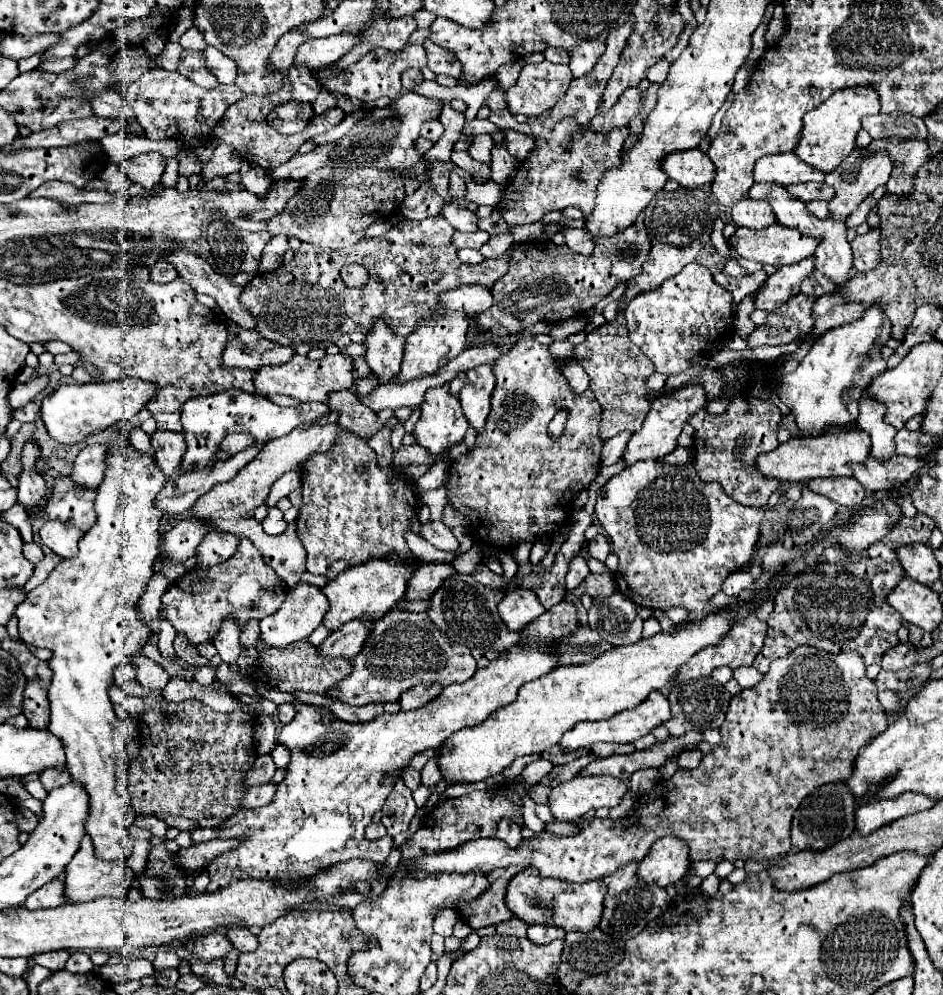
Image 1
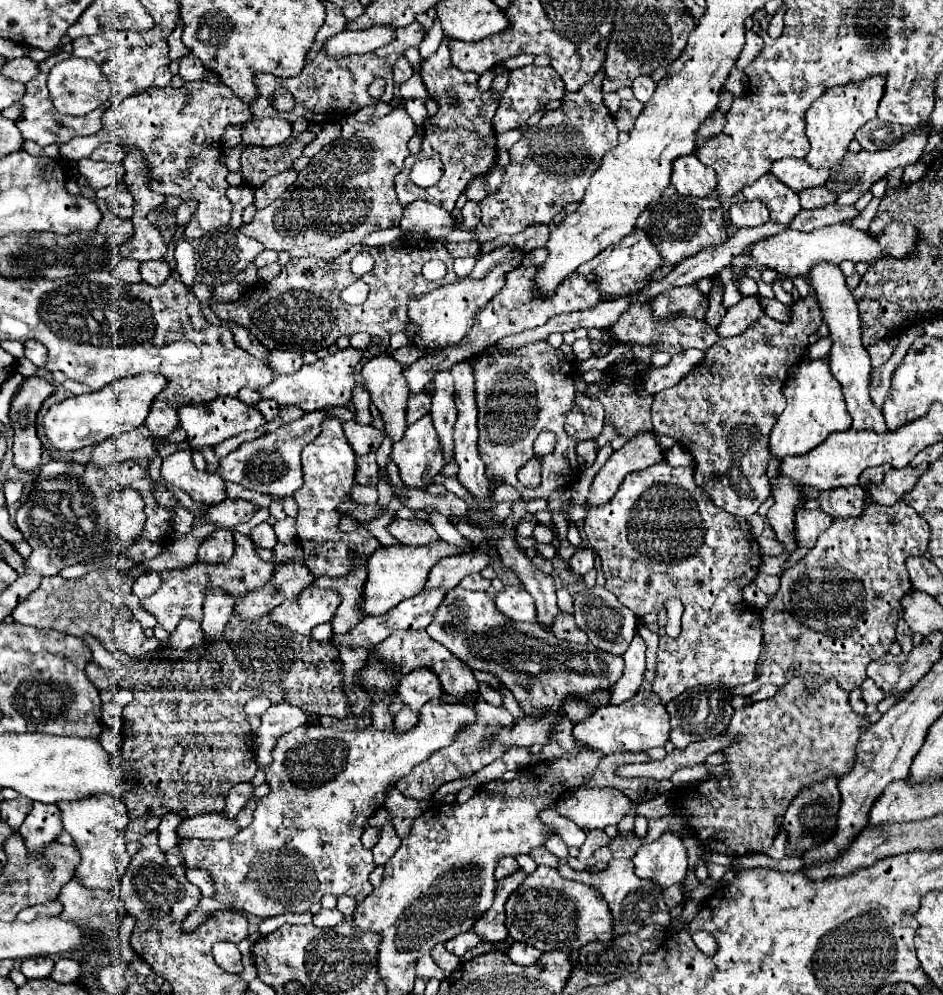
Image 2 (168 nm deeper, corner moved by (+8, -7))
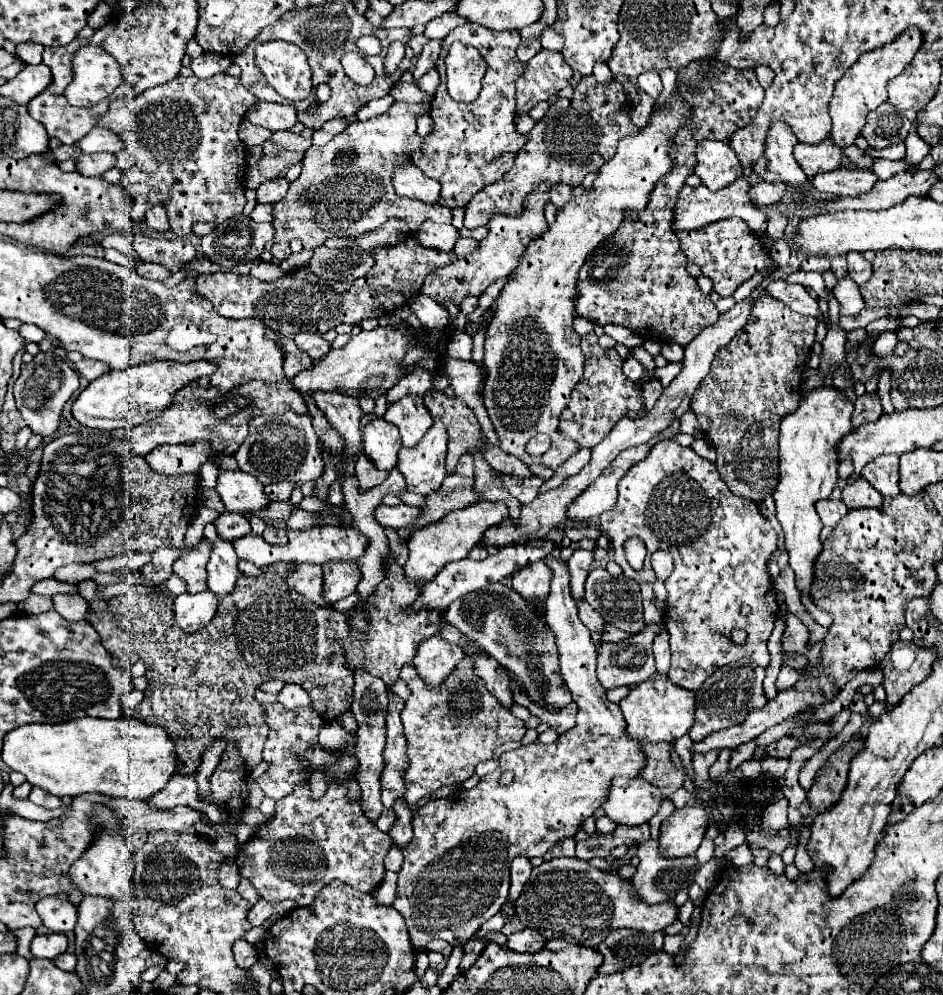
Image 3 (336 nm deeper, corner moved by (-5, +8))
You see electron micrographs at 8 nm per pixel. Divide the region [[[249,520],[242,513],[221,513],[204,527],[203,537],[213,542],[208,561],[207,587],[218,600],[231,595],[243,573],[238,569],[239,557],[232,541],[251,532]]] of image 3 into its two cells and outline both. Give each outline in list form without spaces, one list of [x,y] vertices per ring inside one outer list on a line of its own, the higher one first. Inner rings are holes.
[[[226,510],[214,520],[213,525],[215,525],[218,537],[228,542],[244,537],[251,532],[249,520],[244,514],[238,512]]]
[[[213,522],[204,527],[203,537],[213,542],[211,557],[206,567],[207,587],[218,596],[218,600],[222,600],[234,592],[237,582],[243,576],[238,569],[239,557],[232,542],[218,537]]]

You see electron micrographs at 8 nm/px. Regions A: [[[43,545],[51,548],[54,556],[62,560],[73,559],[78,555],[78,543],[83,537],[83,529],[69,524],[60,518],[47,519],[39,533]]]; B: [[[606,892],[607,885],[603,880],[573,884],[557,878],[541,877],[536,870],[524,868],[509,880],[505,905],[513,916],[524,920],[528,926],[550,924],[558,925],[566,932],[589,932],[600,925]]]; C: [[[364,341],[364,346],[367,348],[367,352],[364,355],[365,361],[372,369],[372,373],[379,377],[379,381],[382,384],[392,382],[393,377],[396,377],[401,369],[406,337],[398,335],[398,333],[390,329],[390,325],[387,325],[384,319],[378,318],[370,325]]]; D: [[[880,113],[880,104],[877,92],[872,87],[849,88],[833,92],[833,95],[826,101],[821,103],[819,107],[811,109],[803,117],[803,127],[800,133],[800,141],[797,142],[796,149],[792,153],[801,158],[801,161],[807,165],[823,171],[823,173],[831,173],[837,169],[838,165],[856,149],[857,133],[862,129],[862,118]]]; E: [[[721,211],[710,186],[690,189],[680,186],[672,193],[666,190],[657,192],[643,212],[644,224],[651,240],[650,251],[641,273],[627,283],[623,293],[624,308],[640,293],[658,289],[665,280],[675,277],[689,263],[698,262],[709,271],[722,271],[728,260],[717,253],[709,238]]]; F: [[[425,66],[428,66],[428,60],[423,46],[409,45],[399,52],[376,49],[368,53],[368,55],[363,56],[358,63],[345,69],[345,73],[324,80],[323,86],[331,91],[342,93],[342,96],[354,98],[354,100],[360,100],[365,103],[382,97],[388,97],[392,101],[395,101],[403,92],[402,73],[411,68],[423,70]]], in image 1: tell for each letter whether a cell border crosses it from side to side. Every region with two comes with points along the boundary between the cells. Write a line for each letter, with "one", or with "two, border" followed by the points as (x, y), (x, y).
A: one
B: one
C: one
D: one
E: one
F: one

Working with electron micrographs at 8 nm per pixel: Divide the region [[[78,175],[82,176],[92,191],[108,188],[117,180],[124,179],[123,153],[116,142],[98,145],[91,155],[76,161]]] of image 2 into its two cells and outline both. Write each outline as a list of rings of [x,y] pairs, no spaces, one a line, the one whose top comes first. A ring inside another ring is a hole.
[[[106,142],[98,145],[88,158],[94,161],[107,161],[114,162],[114,164],[123,164],[122,149],[116,142]]]
[[[81,158],[76,161],[78,164],[78,175],[82,176],[92,191],[100,188],[108,188],[115,184],[117,180],[124,179],[124,165],[114,164],[114,162],[94,161],[90,158]]]

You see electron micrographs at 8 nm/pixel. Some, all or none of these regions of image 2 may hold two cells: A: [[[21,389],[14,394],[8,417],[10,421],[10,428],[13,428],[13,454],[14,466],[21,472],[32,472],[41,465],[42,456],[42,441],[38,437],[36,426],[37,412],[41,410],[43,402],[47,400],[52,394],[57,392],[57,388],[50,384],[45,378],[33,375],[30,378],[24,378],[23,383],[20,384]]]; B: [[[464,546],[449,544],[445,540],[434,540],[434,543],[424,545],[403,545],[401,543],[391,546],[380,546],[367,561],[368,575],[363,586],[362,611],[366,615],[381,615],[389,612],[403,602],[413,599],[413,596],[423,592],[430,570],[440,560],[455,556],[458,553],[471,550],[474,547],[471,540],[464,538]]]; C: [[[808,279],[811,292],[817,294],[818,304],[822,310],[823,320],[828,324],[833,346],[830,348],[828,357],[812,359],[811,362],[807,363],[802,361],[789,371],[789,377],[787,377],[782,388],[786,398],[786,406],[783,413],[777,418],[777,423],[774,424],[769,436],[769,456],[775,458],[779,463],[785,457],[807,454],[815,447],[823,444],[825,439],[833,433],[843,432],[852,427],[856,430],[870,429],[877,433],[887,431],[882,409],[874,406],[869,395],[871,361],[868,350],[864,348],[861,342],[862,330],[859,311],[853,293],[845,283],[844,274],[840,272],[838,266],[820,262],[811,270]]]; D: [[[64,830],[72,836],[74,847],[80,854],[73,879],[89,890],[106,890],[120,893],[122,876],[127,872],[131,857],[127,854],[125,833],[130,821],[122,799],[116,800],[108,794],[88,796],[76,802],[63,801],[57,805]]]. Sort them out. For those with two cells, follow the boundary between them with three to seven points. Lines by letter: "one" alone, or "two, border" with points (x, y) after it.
A: one
B: one
C: two, border (828, 357), (830, 371), (841, 386), (846, 411), (851, 418), (852, 426)
D: one

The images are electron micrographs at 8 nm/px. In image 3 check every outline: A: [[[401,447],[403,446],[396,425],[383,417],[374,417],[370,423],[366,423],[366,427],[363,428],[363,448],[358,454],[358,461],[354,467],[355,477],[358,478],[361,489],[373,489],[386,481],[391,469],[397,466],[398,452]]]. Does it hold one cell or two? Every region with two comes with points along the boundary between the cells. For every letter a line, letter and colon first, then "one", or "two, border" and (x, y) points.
A: two, border (361, 451), (378, 468), (388, 472)

